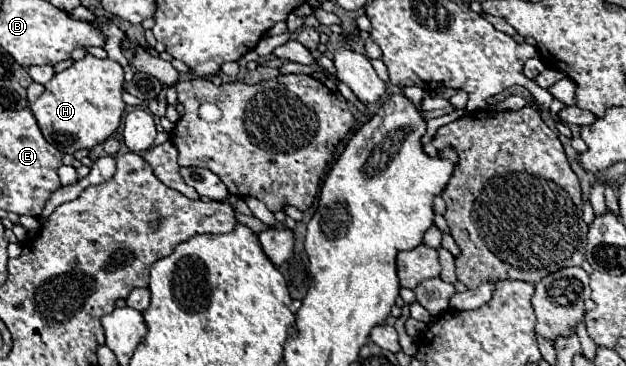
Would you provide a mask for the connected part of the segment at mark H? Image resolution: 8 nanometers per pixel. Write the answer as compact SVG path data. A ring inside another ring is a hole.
M87 53L83 59L75 61L69 69L55 73L51 81L45 83L43 95L31 105L33 117L39 123L39 129L43 137L55 145L61 153L75 153L77 149L91 149L99 143L103 143L107 137L111 137L117 127L121 125L121 117L125 113L125 101L121 99L123 91L123 67L117 61L111 59L97 59L91 53Z

